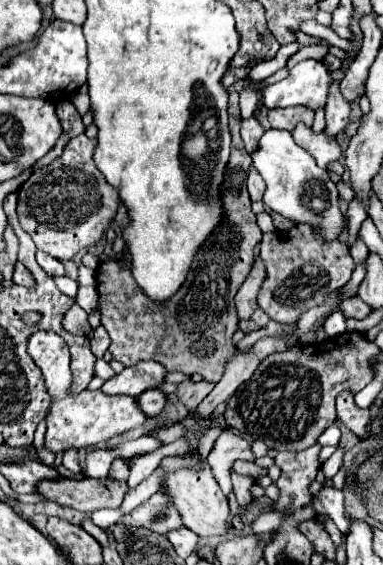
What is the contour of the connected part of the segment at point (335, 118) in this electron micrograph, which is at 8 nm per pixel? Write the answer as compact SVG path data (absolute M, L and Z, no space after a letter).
M333 81L331 87L329 87L329 99L327 99L327 105L325 105L325 111L327 111L327 135L337 135L345 125L347 125L347 119L349 119L349 103L343 99L341 91L339 91L339 81Z

